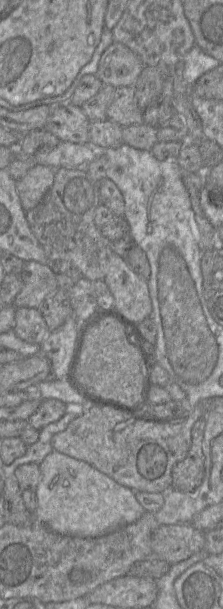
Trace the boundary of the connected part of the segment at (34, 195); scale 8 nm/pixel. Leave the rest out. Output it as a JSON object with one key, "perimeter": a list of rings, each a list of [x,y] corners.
{"perimeter":[[[37,164],[16,182],[16,189],[25,212],[35,208],[54,183],[55,169]]]}

